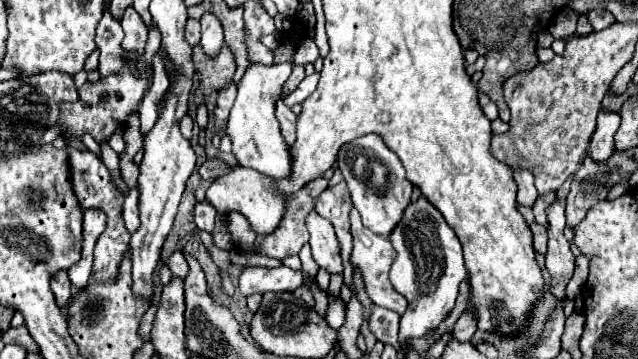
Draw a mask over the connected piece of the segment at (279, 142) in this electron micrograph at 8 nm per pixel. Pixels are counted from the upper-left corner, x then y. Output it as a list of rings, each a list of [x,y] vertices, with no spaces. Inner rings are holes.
[[[308,39],[300,45],[292,63],[280,63],[280,65],[270,65],[270,67],[252,63],[250,69],[244,73],[242,81],[238,83],[238,97],[234,101],[234,107],[230,111],[230,119],[226,125],[226,135],[232,141],[232,155],[236,157],[238,165],[252,167],[270,177],[288,177],[292,161],[290,161],[288,145],[284,143],[284,137],[280,135],[278,119],[274,115],[274,103],[282,95],[282,85],[290,77],[292,65],[294,63],[306,65],[306,63],[314,63],[316,59],[318,59],[318,47],[312,39]]]

